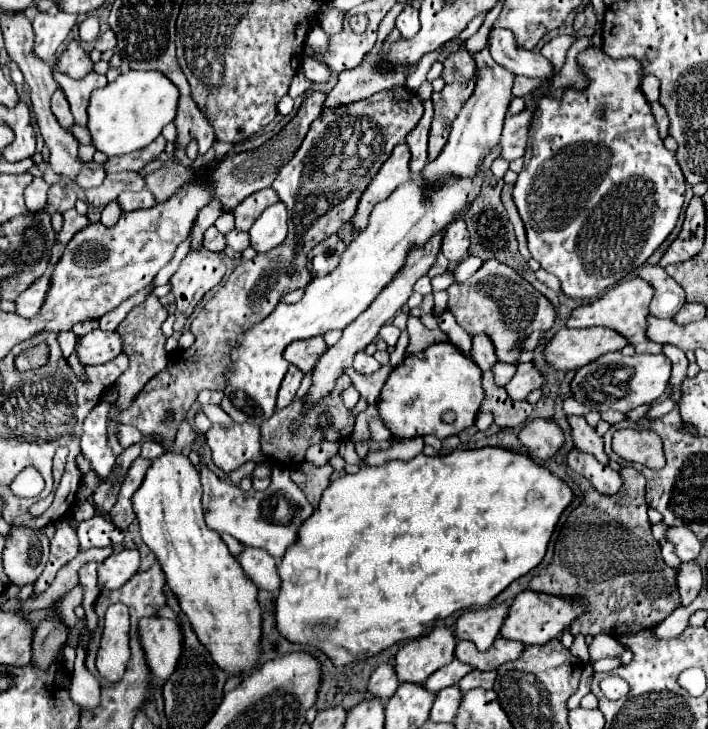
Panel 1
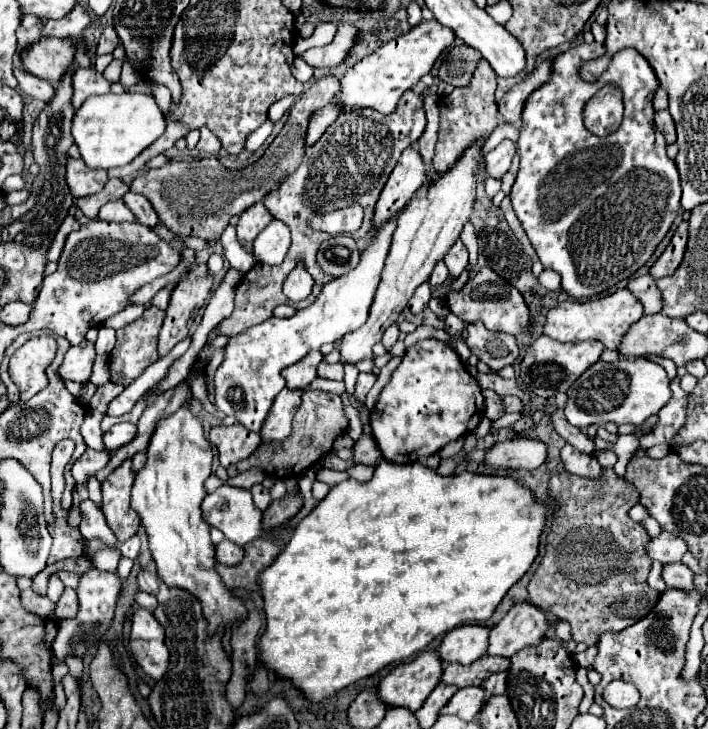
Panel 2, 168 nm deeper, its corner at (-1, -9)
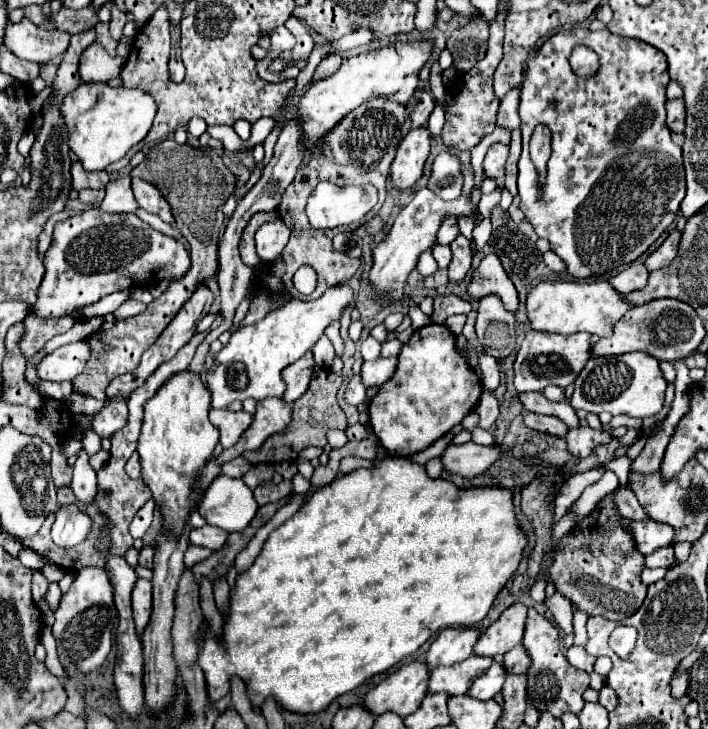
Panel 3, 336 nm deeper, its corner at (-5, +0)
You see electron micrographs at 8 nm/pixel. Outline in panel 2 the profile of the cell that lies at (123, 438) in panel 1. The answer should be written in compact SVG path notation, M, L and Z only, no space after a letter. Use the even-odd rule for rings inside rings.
M129 422L115 424L115 426L111 426L109 432L105 432L105 446L109 446L109 450L115 452L121 446L129 444L135 438L135 432L137 432L135 424L129 424Z

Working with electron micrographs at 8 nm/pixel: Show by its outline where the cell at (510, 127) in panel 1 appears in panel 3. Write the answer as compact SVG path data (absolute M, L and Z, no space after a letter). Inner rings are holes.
M493 143L483 161L483 173L491 179L503 179L505 175L505 161L509 155L509 147L503 143Z

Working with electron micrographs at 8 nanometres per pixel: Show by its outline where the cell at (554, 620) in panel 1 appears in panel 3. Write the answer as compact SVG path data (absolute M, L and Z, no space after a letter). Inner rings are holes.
M523 603L507 607L501 613L501 617L481 633L479 641L473 647L473 653L481 657L505 655L509 649L521 643L525 619L527 619L527 607Z

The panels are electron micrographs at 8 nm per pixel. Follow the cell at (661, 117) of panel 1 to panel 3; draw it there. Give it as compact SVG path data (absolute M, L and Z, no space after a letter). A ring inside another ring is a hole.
M683 99L667 101L667 125L673 133L683 133L685 129L685 101Z

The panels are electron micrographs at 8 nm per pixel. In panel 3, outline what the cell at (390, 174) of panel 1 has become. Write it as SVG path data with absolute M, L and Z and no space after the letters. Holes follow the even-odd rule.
M427 127L411 129L405 135L391 163L391 179L397 189L407 189L421 179L423 165L429 157L429 143L431 143L431 133Z

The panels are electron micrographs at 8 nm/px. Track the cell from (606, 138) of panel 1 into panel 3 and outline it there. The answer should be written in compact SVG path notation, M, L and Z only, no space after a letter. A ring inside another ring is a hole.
M565 29L559 31L555 35L551 35L541 49L535 53L533 59L529 59L525 75L523 75L523 87L521 87L521 99L519 99L519 117L521 117L521 131L523 131L523 153L519 159L519 197L521 197L521 209L527 217L527 221L533 225L535 233L543 239L547 239L551 243L551 251L555 251L565 263L567 263L567 271L577 277L577 279L589 279L589 277L599 277L599 275L607 275L623 265L629 265L631 261L635 261L637 257L641 257L647 247L651 243L655 243L655 239L675 221L677 213L679 213L679 203L685 197L685 171L683 171L683 159L681 159L681 147L677 147L671 141L671 131L665 125L665 89L669 83L669 71L667 71L667 59L665 55L655 49L649 43L643 43L639 39L625 39L619 35L609 33L609 29L603 31L589 31L589 29ZM575 45L587 45L591 49L595 49L595 53L599 55L599 69L595 75L591 77L579 77L573 73L573 69L569 67L569 55L571 49ZM535 125L547 125L551 129L551 159L547 163L547 183L543 187L543 199L537 199L537 169L531 163L529 157L529 137L535 129Z

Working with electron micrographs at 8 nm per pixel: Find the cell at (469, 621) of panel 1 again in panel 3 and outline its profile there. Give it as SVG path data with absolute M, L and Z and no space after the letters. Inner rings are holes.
M465 627L465 629L443 629L427 651L427 667L435 669L439 665L453 665L465 661L473 655L473 645L481 635L479 629Z

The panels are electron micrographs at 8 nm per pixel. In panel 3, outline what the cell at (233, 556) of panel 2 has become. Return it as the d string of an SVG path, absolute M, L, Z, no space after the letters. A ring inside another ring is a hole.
M205 525L205 527L201 527L201 529L191 529L191 543L215 551L215 549L221 549L221 547L225 545L227 535L229 535L229 533L223 531L223 529Z

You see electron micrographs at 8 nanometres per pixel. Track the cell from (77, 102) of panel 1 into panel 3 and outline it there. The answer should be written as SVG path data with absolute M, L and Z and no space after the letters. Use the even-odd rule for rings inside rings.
M89 45L79 61L79 75L85 83L107 83L113 77L119 77L125 59L109 57L109 53L99 45Z

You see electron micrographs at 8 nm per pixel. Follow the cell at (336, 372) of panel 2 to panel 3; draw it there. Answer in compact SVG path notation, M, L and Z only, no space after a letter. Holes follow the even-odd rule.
M321 335L319 341L313 345L313 357L315 357L315 361L321 361L327 367L331 367L333 355L335 355L335 349L333 349L331 341L327 339L327 335Z

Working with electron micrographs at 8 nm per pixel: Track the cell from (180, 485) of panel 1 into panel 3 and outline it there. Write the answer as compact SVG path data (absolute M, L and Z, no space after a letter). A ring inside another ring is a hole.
M189 369L169 377L143 409L137 445L139 461L143 465L141 479L151 489L155 503L163 509L163 529L173 535L181 533L181 525L197 507L203 493L195 493L193 481L199 469L213 457L213 449L219 443L219 431L207 417L209 409L211 393L201 381L201 375Z

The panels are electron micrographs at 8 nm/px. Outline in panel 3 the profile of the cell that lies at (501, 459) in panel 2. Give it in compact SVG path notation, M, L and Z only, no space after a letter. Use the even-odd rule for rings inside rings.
M469 441L463 445L449 445L441 455L441 463L447 473L475 477L481 475L497 457L499 447L483 447Z

